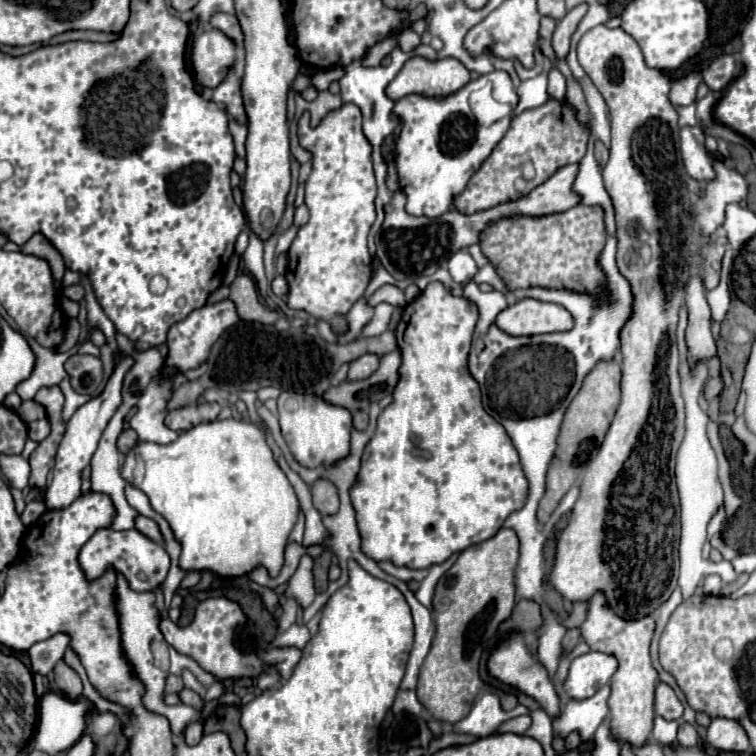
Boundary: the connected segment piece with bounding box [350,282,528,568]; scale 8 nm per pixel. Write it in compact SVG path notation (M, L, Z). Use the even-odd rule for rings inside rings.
M430 282L412 302L406 304L404 314L408 316L408 322L406 322L406 328L402 332L402 340L398 342L398 348L402 352L402 364L400 364L400 370L398 370L398 384L392 392L392 402L378 416L378 426L376 426L372 440L364 448L358 480L350 488L350 500L352 500L352 506L356 510L358 530L360 530L360 538L362 538L362 552L368 558L372 558L376 562L388 560L396 566L406 566L406 568L428 568L432 564L444 562L454 552L462 552L464 548L494 536L494 532L502 526L502 522L508 518L508 514L514 512L514 510L520 510L524 506L528 482L522 474L516 448L512 446L512 442L510 442L506 430L502 428L502 424L498 424L488 412L484 412L478 382L468 372L470 340L472 340L472 332L474 332L474 326L476 326L476 320L478 320L476 304L470 302L468 298L464 298L464 296L450 294L440 282Z

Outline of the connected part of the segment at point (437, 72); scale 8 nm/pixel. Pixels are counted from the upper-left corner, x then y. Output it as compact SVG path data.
M412 56L396 78L388 84L386 96L400 100L408 94L446 96L460 90L470 80L470 72L454 58L428 60L424 56Z

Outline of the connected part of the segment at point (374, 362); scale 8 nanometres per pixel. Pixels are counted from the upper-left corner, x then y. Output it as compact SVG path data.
M364 354L358 360L350 362L350 374L346 380L362 380L362 378L370 376L374 370L378 370L378 366L380 366L378 354Z

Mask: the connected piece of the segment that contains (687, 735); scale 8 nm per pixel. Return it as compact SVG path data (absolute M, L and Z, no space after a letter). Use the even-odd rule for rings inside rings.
M682 722L680 728L678 728L678 744L688 748L688 746L696 746L698 744L698 732L692 724L688 722Z

